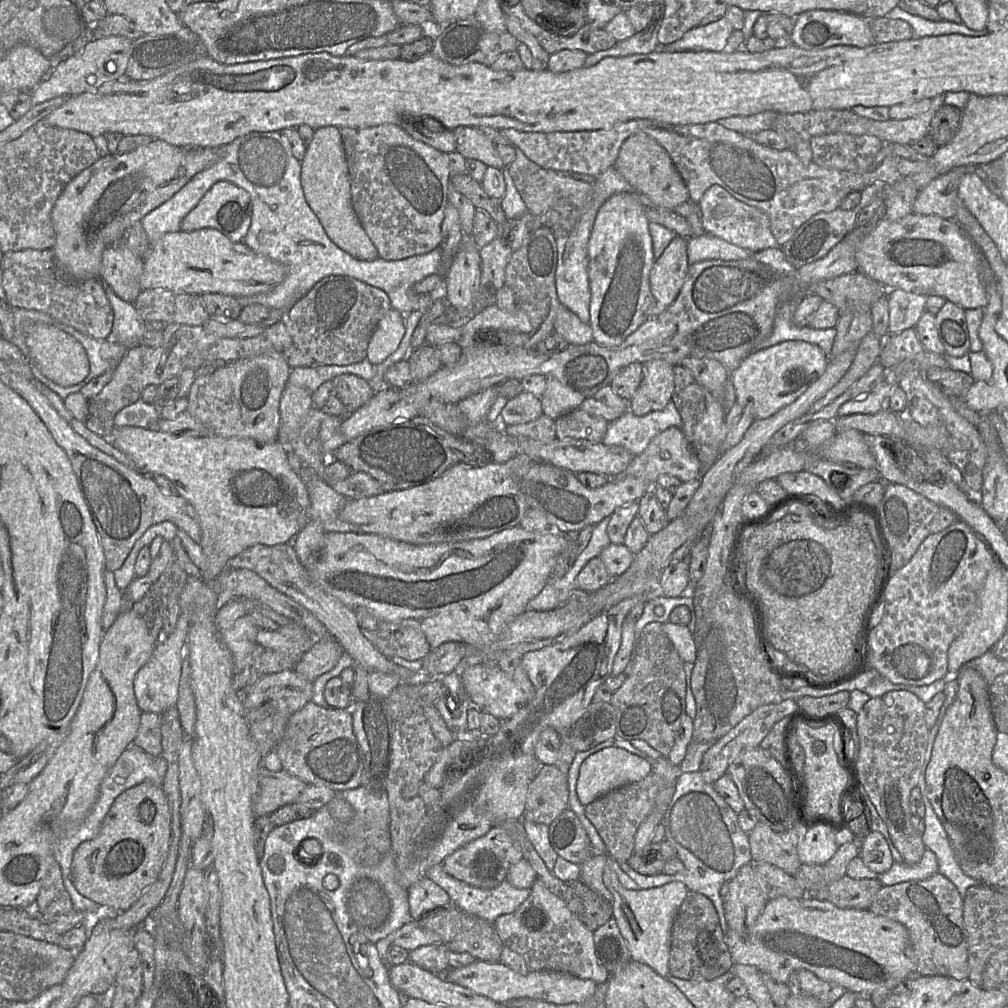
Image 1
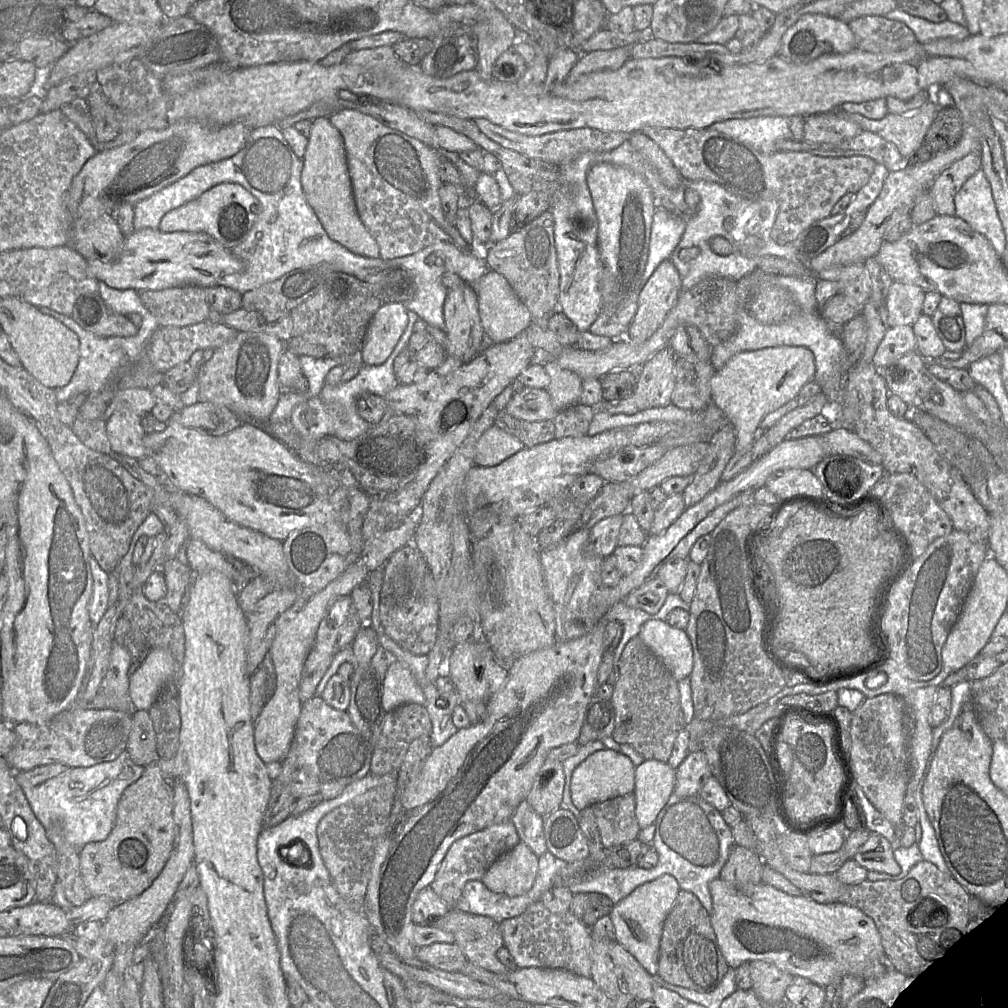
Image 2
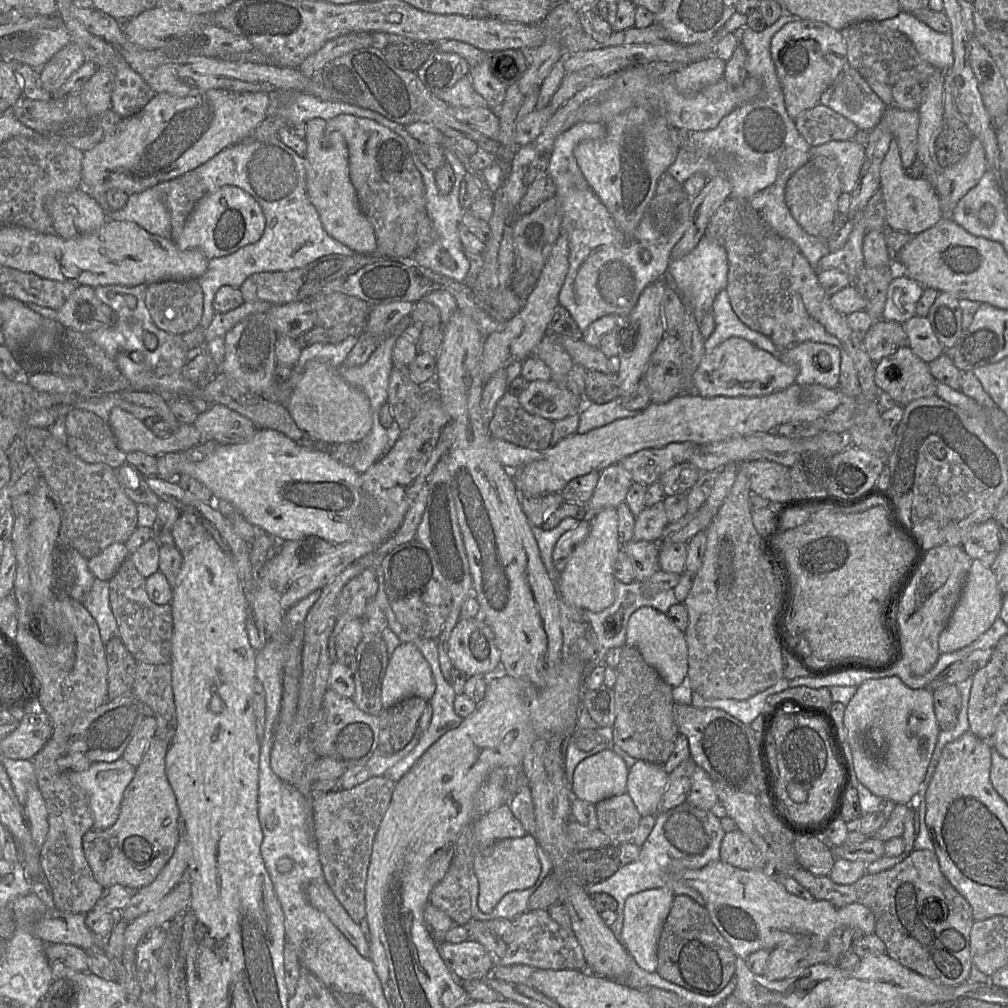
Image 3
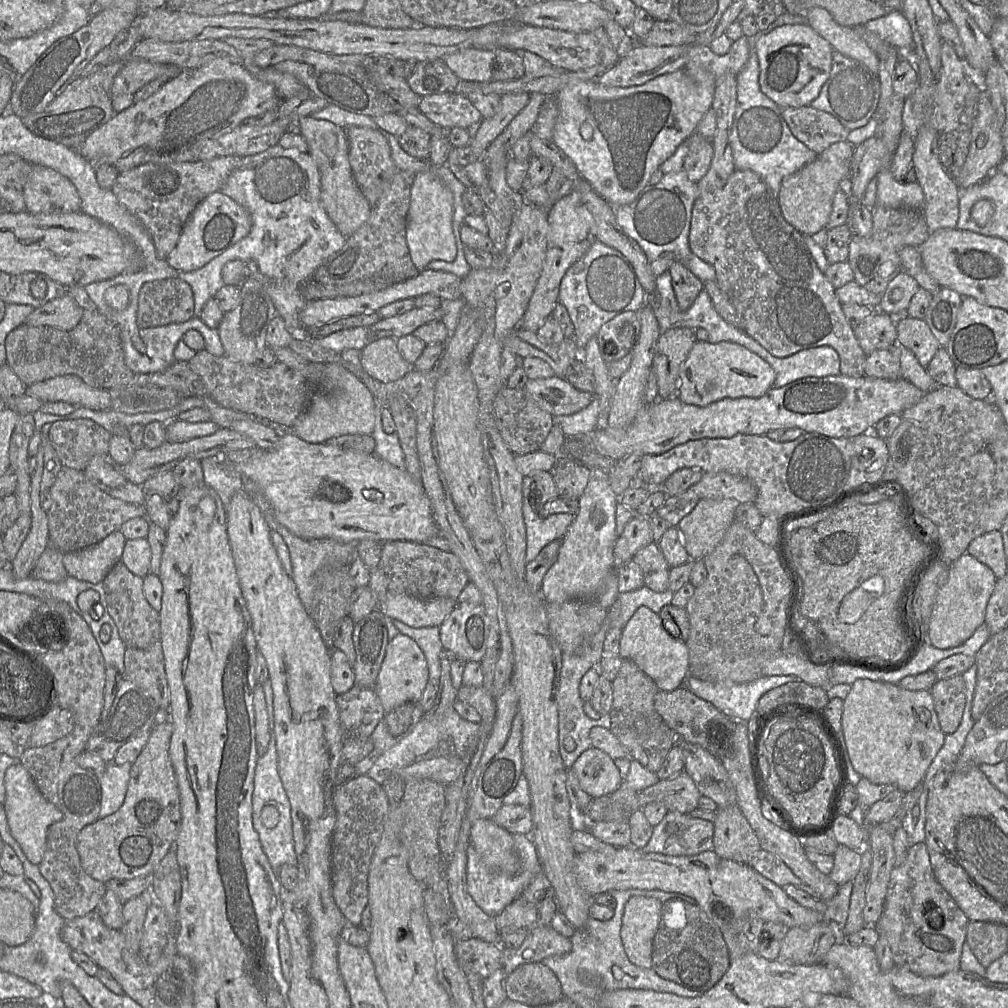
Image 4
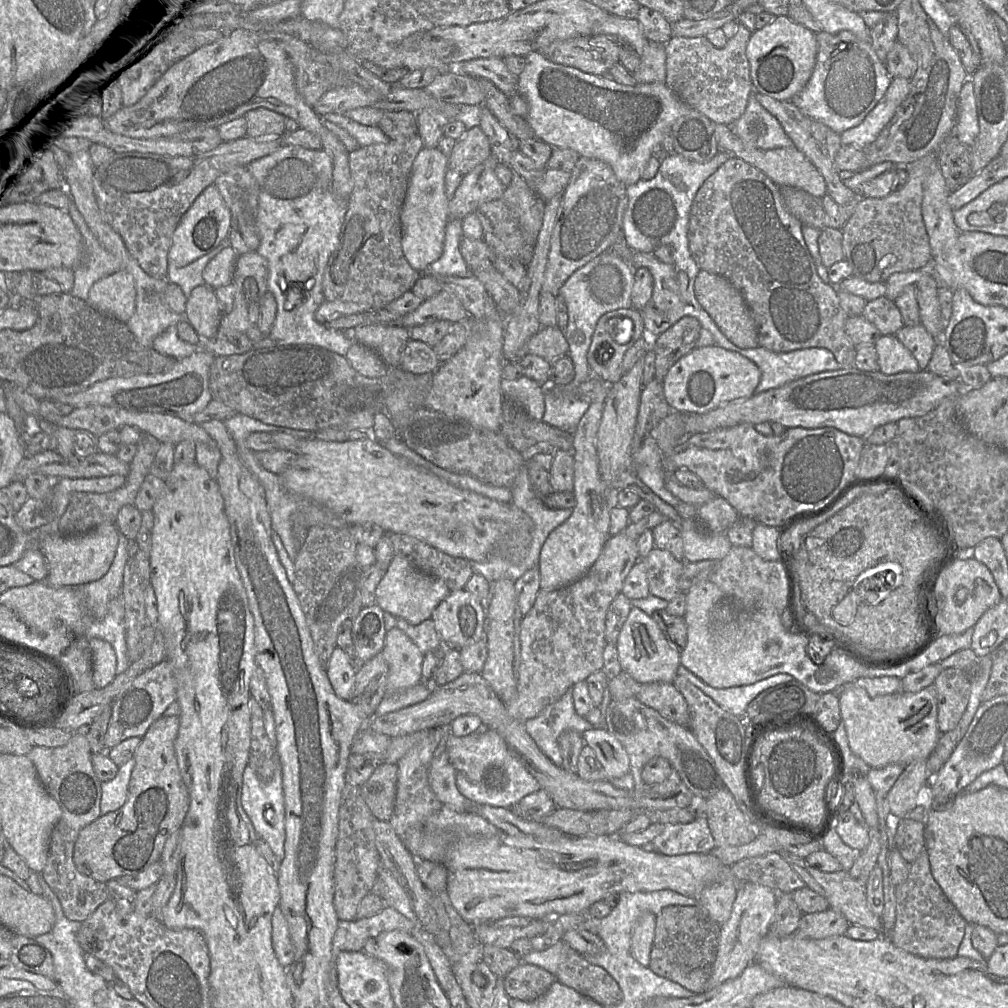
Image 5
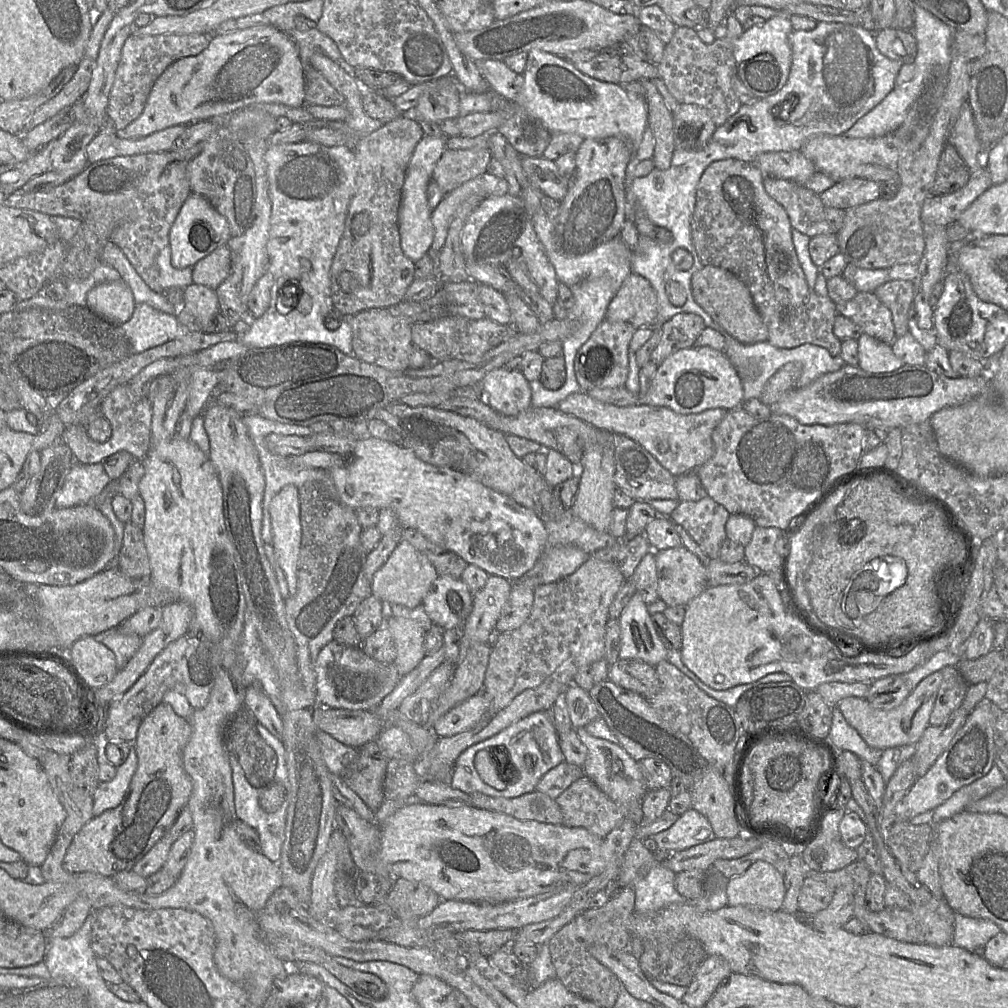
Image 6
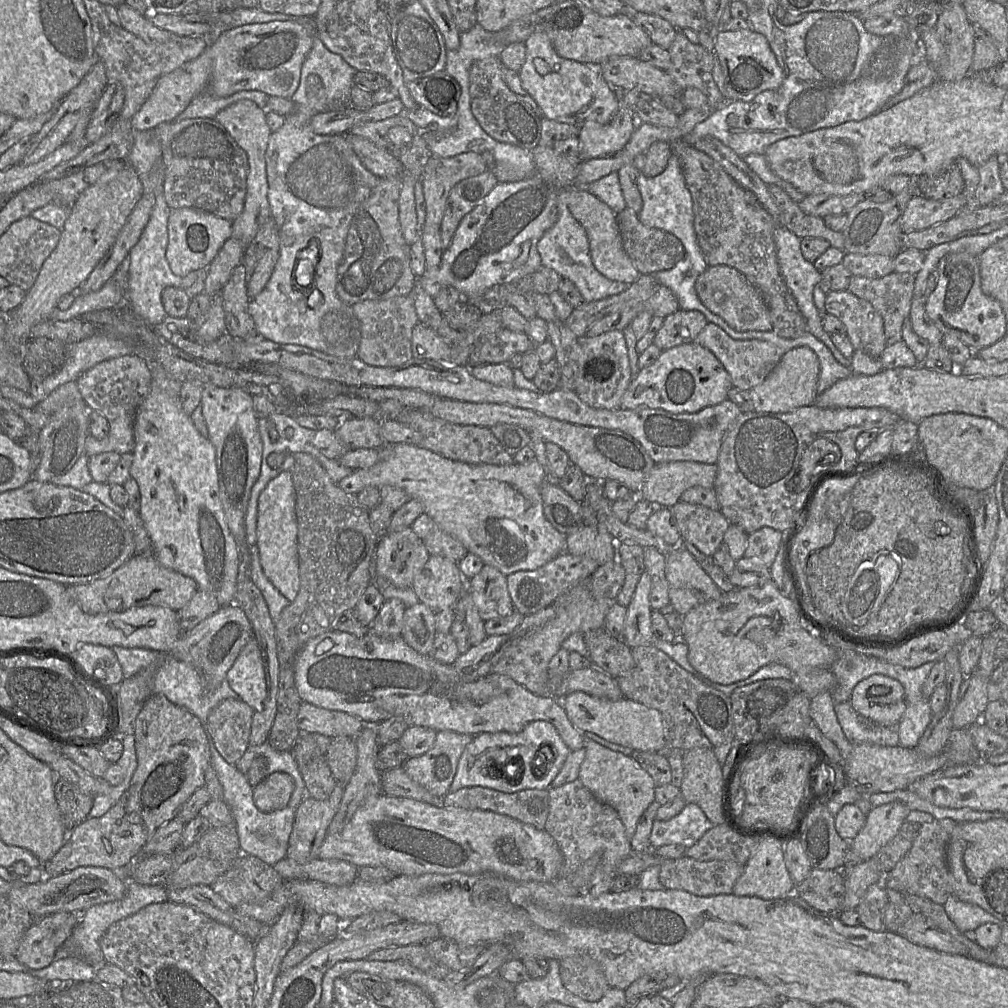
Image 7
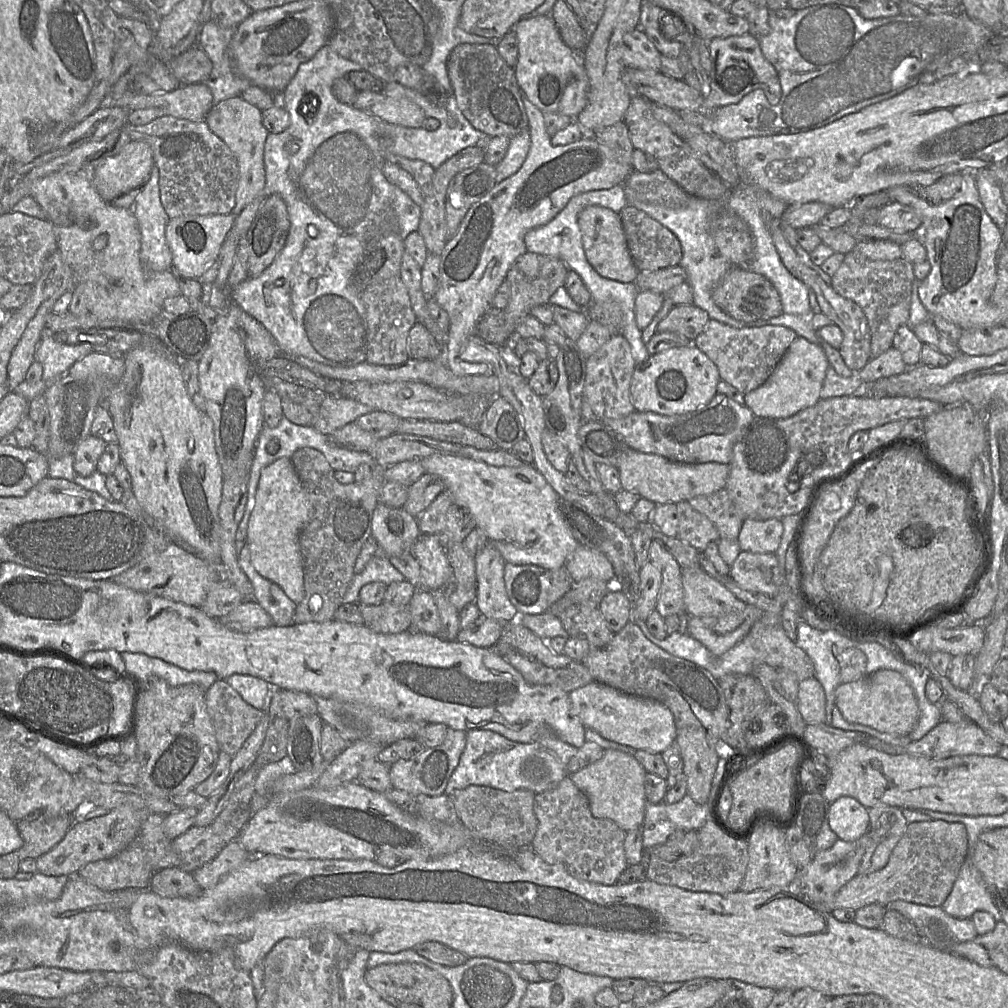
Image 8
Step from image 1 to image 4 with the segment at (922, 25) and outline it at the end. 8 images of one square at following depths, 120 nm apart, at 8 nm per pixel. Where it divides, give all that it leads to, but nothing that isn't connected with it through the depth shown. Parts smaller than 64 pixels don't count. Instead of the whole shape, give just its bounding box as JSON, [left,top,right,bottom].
[864,10,915,60]

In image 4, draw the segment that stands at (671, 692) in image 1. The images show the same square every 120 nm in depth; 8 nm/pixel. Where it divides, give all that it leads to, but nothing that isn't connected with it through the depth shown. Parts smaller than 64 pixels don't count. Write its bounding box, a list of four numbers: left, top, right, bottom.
[609,659,676,773]

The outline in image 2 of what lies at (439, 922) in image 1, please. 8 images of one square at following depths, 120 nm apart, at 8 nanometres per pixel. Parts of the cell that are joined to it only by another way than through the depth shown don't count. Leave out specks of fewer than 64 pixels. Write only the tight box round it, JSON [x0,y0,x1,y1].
[431,908,510,974]

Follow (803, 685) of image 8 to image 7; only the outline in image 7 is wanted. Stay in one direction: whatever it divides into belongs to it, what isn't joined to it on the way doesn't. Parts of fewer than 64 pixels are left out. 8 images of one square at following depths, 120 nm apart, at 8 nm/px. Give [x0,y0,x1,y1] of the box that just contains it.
[809,692,853,759]

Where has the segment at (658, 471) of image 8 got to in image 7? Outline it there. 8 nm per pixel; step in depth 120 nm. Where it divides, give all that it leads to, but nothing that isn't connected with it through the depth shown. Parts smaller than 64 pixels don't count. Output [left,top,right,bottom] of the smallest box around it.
[636,461,716,508]

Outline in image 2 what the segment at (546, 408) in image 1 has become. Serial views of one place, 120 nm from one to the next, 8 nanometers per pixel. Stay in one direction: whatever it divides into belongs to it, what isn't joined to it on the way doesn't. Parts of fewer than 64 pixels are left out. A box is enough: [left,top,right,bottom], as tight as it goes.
[543,360,582,411]

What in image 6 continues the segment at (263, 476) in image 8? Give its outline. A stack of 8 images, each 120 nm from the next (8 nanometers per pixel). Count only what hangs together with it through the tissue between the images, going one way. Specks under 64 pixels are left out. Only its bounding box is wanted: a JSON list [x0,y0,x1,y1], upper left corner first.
[269,486,302,595]

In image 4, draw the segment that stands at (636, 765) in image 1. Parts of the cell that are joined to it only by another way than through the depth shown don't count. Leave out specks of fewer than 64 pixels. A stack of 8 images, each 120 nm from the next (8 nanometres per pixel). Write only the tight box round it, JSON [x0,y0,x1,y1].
[571,746,624,798]

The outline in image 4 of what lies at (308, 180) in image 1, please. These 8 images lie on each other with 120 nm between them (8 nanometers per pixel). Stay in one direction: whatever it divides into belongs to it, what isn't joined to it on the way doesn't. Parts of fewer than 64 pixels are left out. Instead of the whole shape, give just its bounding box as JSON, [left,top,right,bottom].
[297,116,371,238]

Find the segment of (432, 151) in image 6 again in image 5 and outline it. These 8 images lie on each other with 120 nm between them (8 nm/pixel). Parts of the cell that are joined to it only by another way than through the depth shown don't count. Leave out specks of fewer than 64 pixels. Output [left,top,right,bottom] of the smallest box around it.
[401,147,450,273]

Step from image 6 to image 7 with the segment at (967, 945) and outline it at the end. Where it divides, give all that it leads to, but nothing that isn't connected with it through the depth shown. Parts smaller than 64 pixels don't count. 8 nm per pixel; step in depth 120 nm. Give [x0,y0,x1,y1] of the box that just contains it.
[943,894,1000,933]

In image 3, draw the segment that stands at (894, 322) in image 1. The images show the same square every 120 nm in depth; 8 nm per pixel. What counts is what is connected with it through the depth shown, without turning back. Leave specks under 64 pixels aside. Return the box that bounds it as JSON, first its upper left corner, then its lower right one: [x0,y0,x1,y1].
[883,273,924,323]

